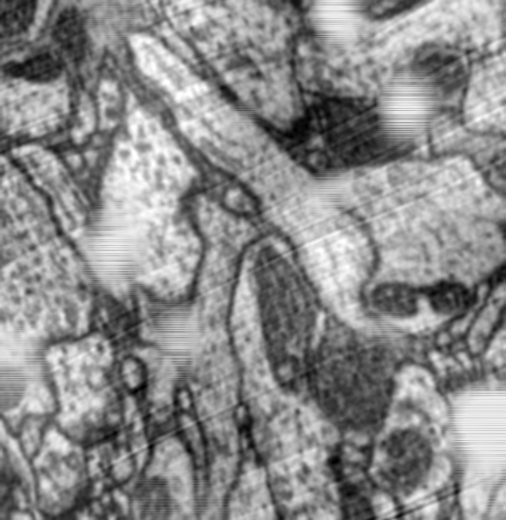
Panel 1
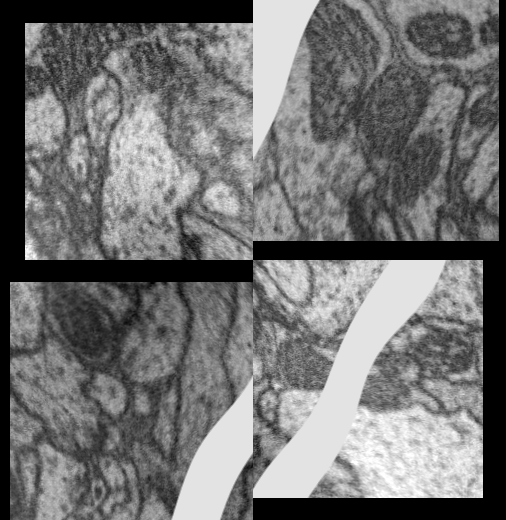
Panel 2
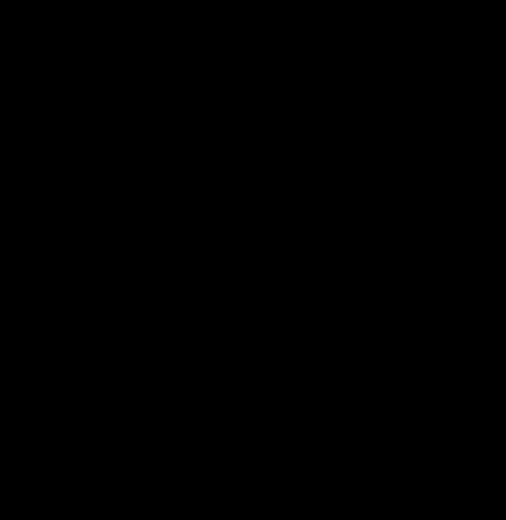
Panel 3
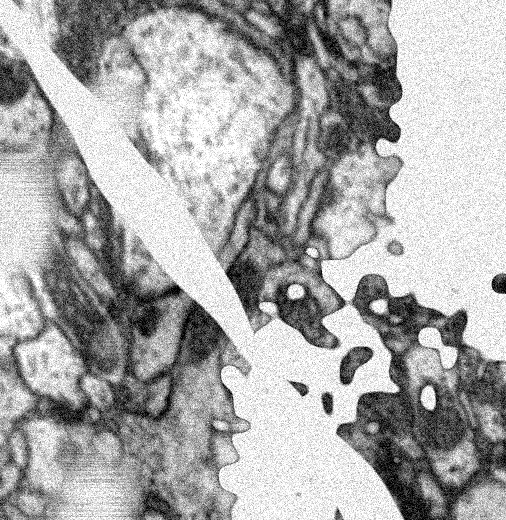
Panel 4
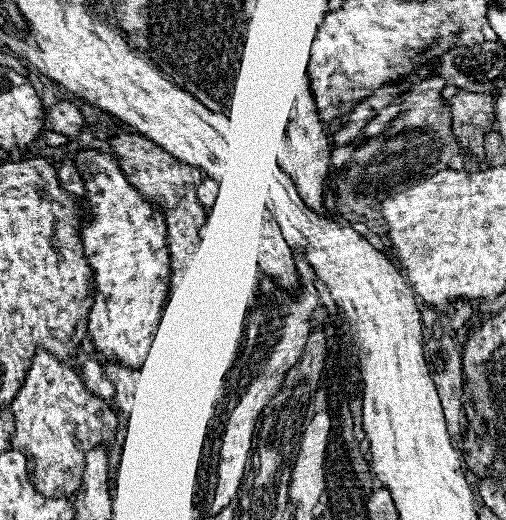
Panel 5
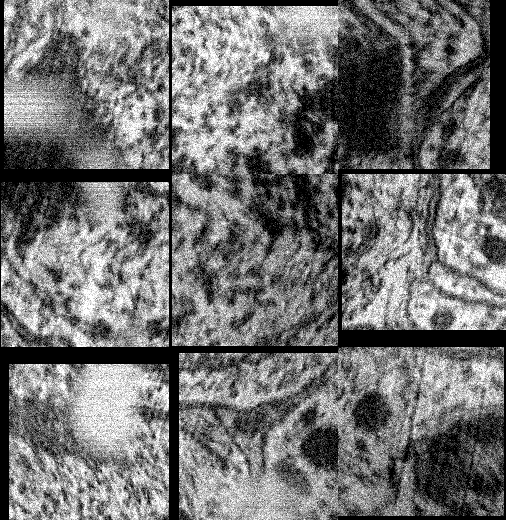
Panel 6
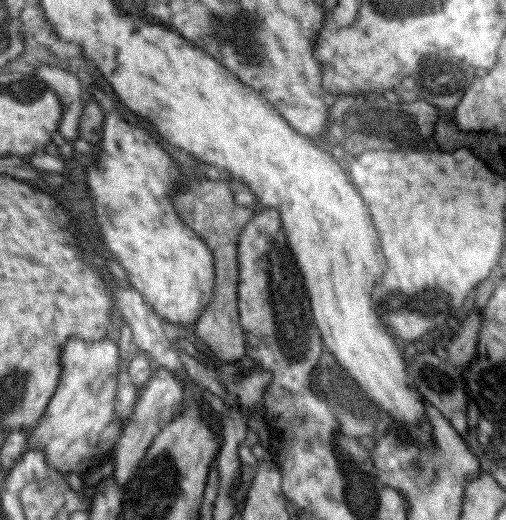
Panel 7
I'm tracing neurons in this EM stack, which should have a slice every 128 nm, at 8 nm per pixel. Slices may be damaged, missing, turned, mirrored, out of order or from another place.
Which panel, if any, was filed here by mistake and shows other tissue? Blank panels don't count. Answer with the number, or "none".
6

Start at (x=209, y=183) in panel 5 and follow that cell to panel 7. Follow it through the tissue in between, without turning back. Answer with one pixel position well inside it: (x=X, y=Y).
(x=242, y=195)

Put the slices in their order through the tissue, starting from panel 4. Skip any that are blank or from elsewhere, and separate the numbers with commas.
4, 2, 1, 7, 5

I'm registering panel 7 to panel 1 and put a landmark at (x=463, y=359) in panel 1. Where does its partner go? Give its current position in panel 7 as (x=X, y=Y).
(x=454, y=370)

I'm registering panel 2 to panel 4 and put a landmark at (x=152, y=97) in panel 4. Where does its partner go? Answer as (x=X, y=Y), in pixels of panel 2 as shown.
(x=128, y=115)

